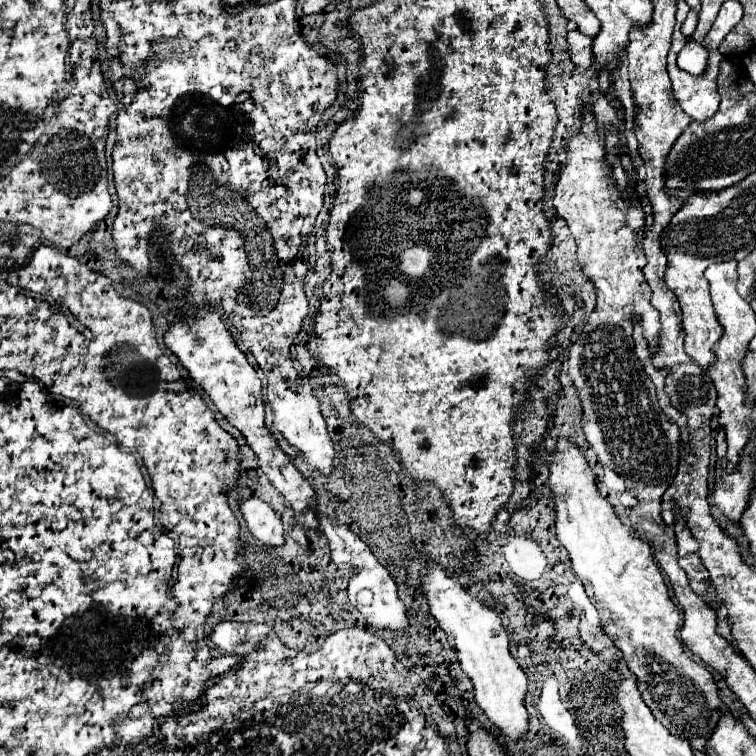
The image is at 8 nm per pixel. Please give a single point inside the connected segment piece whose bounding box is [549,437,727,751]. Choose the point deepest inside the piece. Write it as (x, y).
(616, 568)

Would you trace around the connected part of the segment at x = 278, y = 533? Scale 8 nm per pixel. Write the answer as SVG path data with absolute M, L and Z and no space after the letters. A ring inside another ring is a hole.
M251 495L249 499L239 499L239 511L253 537L265 545L283 545L283 525L269 503Z

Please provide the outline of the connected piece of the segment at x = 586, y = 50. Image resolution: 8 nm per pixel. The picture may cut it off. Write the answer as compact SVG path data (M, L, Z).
M577 29L569 31L567 35L567 51L569 51L569 57L575 65L579 67L585 67L589 69L593 65L593 57L591 57L591 37L579 33Z

